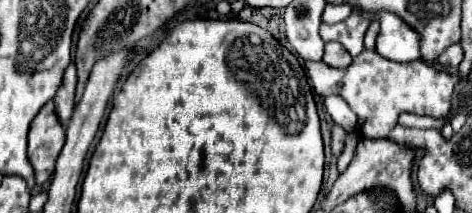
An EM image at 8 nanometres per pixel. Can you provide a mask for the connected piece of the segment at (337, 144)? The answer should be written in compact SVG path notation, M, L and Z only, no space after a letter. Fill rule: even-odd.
M334 126L332 128L332 154L338 158L344 150L344 128Z

